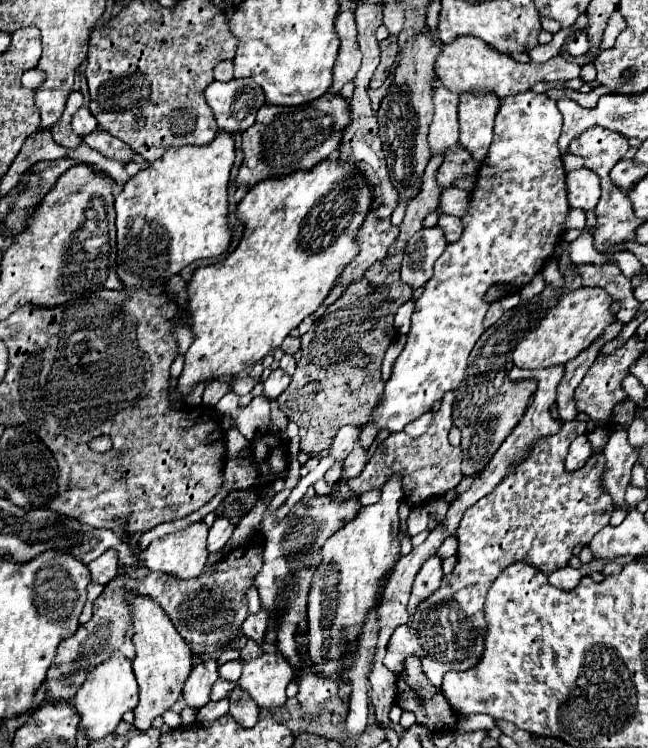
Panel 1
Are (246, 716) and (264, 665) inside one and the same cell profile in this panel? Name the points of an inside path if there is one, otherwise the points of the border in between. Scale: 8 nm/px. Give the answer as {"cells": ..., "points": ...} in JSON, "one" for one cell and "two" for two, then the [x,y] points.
{"cells":"two","points":[[237,686],[240,687],[241,692],[245,694],[247,698],[252,699],[252,701],[256,703],[256,705],[261,710]]}

